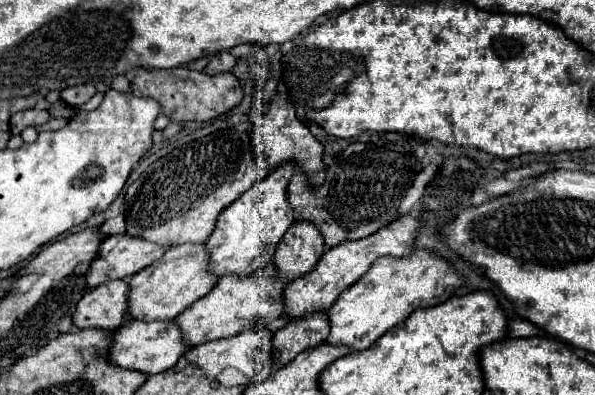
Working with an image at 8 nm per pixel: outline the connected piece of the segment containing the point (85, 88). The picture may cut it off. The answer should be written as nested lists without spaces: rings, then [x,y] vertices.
[[[86,83],[86,85],[76,85],[76,87],[64,89],[64,91],[60,93],[60,97],[62,97],[68,105],[72,105],[72,107],[80,107],[80,105],[84,105],[94,93],[96,93],[94,85],[92,85],[92,83]]]

